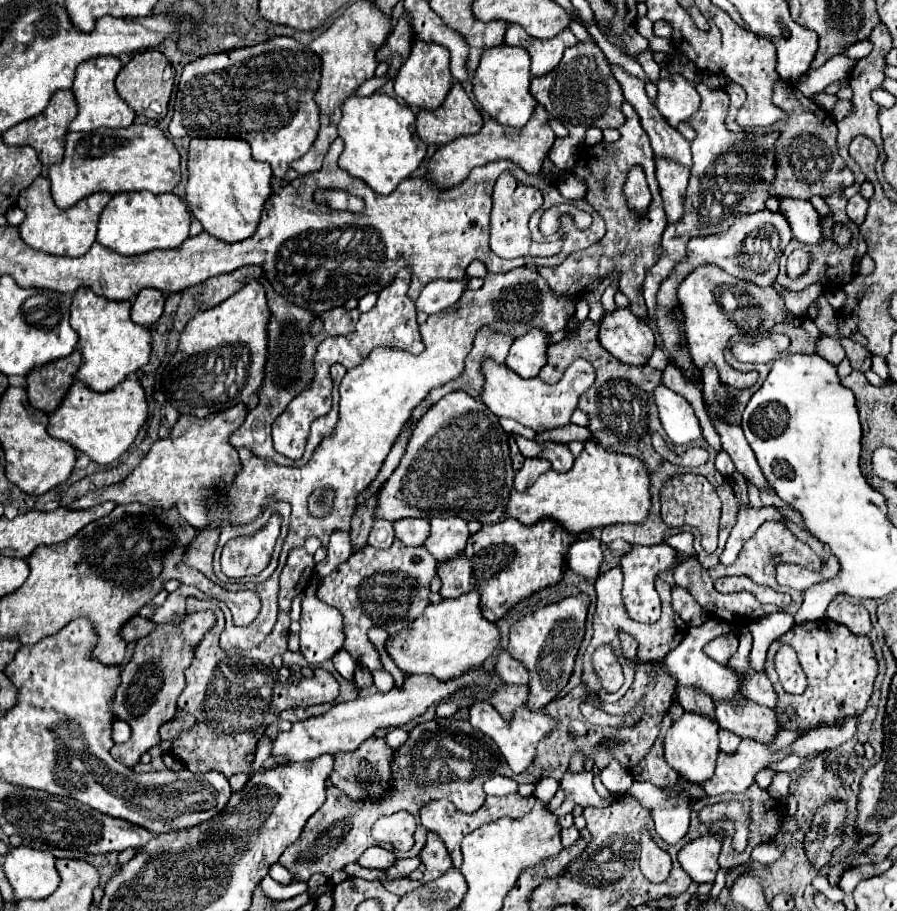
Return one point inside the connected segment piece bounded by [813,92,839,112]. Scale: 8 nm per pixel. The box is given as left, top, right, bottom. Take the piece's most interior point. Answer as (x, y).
(824, 100)

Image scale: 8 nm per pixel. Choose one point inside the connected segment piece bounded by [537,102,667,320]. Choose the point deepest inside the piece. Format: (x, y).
(632, 245)

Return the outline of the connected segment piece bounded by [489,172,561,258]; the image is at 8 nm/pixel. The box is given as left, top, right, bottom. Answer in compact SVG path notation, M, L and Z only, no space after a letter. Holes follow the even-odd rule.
M505 172L497 179L493 196L495 196L493 198L495 206L493 206L493 214L491 214L491 238L489 238L489 244L499 256L503 256L503 258L551 256L551 254L557 254L561 250L561 246L541 246L541 244L535 244L529 238L527 222L529 222L529 218L533 214L533 208L539 208L543 204L543 194L537 188L527 186L523 182L517 182L517 178L513 174ZM549 248L553 248L553 252Z

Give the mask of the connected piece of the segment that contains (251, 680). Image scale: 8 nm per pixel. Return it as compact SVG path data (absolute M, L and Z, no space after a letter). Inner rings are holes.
M295 548L289 552L287 564L281 572L277 624L275 624L273 632L269 634L269 638L259 648L249 650L249 652L233 650L233 654L223 654L223 650L219 648L219 637L225 627L223 612L210 601L199 600L192 596L187 599L188 614L209 609L216 618L213 630L209 630L203 636L203 640L197 644L195 658L193 658L191 666L185 670L187 686L181 692L179 704L177 704L179 708L189 710L189 714L193 714L197 720L197 724L191 730L183 732L175 740L179 750L173 748L173 756L177 760L181 760L191 772L217 770L217 772L223 772L225 778L229 778L237 772L245 772L251 776L253 764L247 760L247 756L255 752L257 738L259 738L259 734L265 732L269 718L281 714L287 708L297 708L297 706L309 708L313 704L325 704L325 702L333 702L337 698L339 682L327 670L315 668L315 674L311 678L303 678L299 682L299 686L291 686L291 684L279 682L277 668L271 664L271 658L275 654L283 654L287 650L287 636L289 636L289 624L291 624L289 608L291 608L293 598L307 588L307 582L309 582L313 570L315 570L313 556L309 556L303 548ZM221 716L267 716L267 718L257 728L235 732L235 730L227 730L229 724L223 724Z

